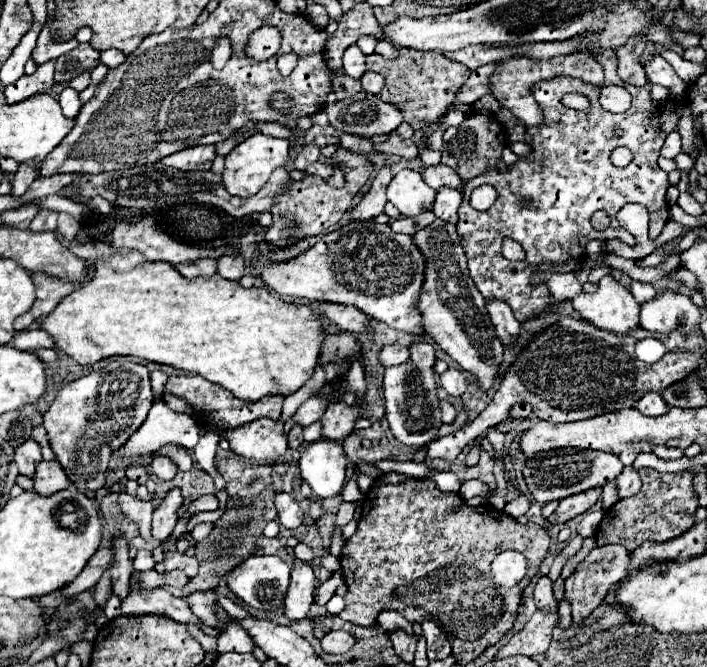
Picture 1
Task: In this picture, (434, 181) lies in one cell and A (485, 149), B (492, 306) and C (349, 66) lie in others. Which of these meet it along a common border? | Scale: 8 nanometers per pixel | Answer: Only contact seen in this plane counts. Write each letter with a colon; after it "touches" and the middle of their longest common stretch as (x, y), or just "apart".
A: touches (454, 171)
B: apart
C: apart

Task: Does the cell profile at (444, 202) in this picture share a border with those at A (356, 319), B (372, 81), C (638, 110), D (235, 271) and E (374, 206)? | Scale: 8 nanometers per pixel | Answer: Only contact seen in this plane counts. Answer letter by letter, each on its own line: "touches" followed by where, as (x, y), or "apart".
A: apart
B: apart
C: touches (459, 208)
D: apart
E: apart

